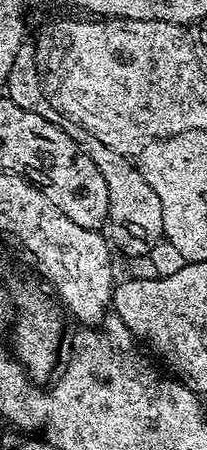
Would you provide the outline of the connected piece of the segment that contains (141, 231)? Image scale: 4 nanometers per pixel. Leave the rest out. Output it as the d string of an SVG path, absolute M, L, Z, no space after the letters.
M63 120L61 126L65 130L65 134L69 134L69 138L73 138L73 142L77 142L77 146L81 146L81 150L85 150L85 154L89 154L89 158L93 158L93 166L97 166L97 170L101 170L101 178L105 178L105 186L109 190L109 210L107 211L105 232L110 243L116 249L119 247L124 252L124 257L127 258L150 256L153 246L157 246L160 240L164 239L161 202L157 198L156 192L149 187L149 182L145 182L138 167L132 161L131 164L127 161L130 159L124 153L109 150L109 146L105 146L105 142L93 138L93 134L89 134L89 130L77 126L77 122Z

